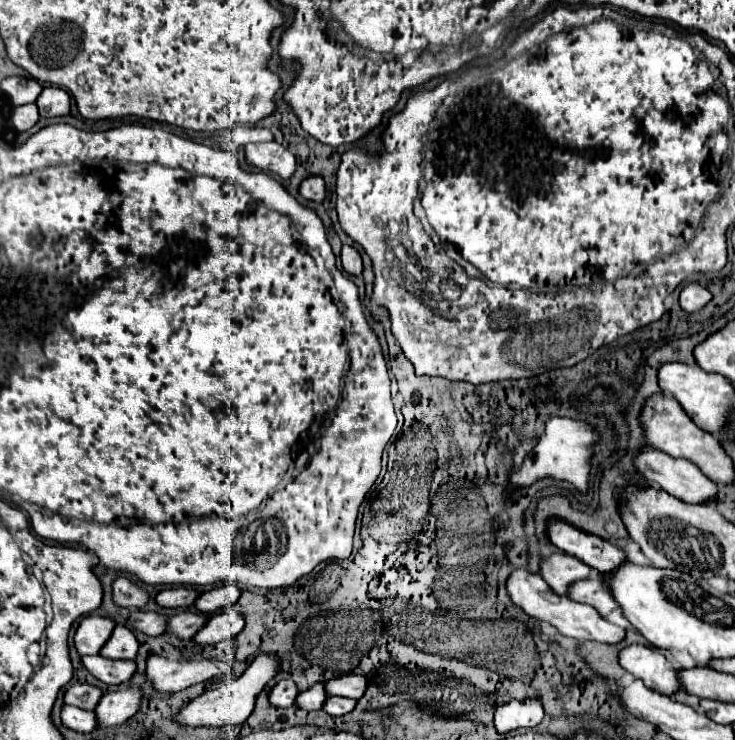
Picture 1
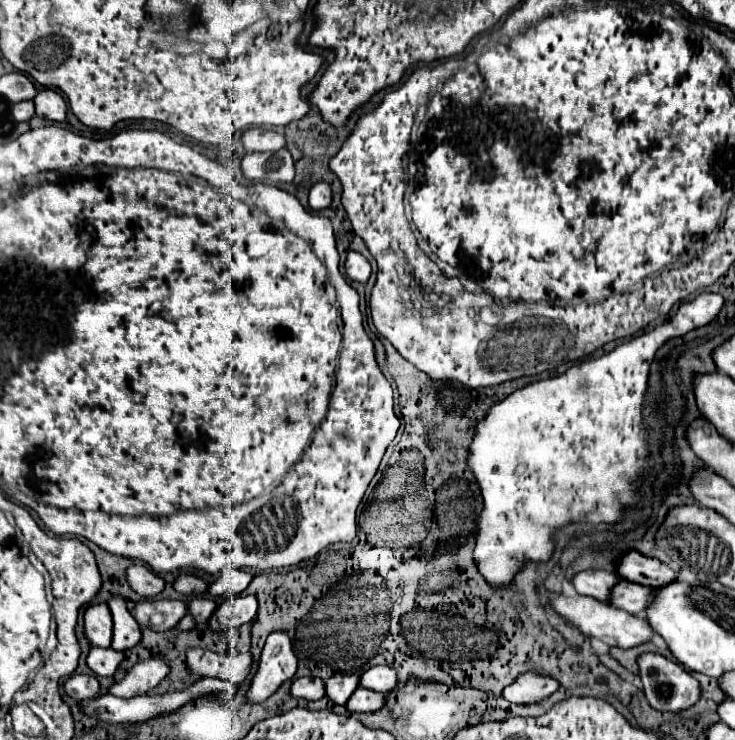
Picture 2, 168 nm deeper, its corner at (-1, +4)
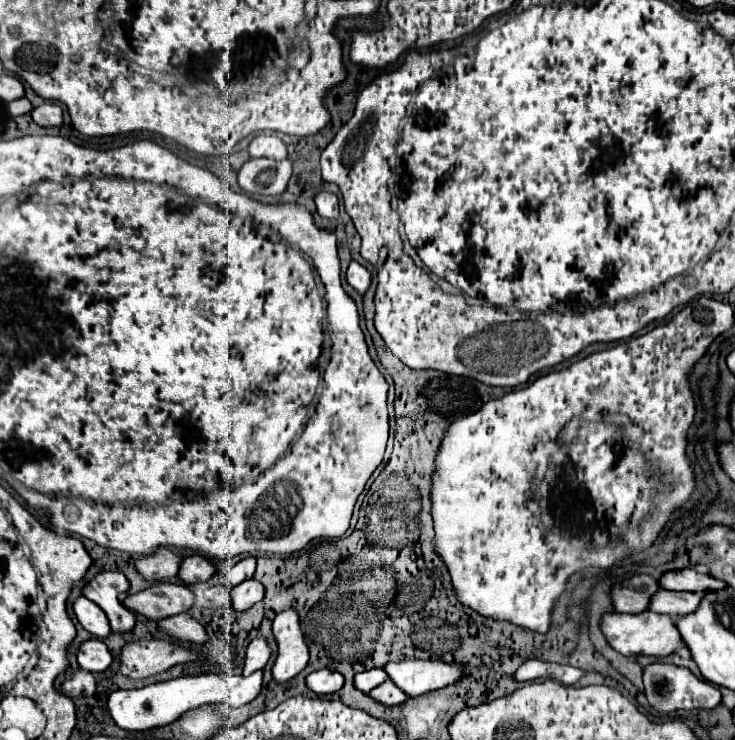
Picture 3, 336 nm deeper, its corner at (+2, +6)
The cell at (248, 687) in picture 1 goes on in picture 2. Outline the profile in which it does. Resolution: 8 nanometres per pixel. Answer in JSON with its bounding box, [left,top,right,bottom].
[245,632,297,704]

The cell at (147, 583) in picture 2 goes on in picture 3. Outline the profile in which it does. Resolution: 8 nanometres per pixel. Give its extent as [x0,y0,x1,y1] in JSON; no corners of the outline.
[136,548,182,580]

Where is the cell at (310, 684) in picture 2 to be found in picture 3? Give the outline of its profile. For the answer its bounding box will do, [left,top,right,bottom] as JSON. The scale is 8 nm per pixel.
[306,670,344,694]

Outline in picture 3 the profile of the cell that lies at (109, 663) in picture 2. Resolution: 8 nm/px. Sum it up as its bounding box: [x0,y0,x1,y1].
[76,638,112,672]

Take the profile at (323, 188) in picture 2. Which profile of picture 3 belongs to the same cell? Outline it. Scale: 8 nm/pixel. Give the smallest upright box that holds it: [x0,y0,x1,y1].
[316,192,338,220]

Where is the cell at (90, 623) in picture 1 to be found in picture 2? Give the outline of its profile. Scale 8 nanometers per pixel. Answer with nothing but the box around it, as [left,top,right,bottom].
[85,604,113,648]

